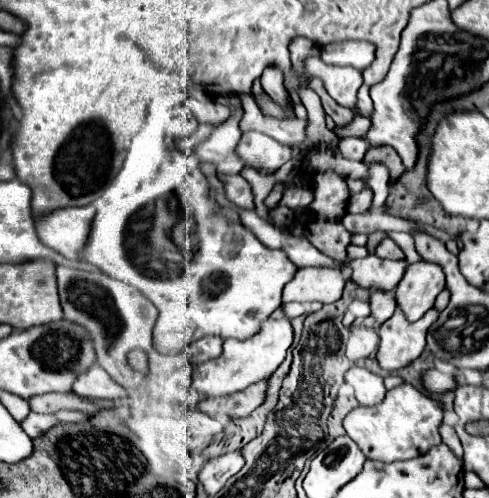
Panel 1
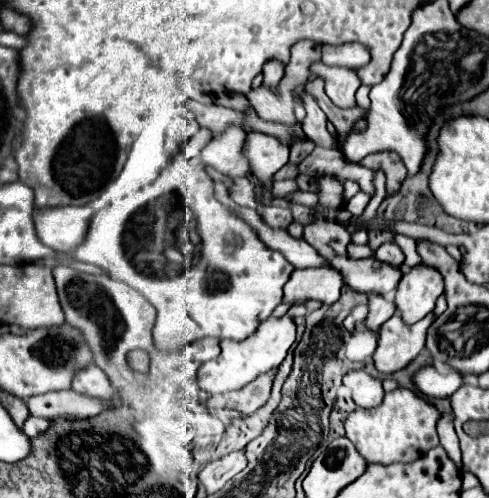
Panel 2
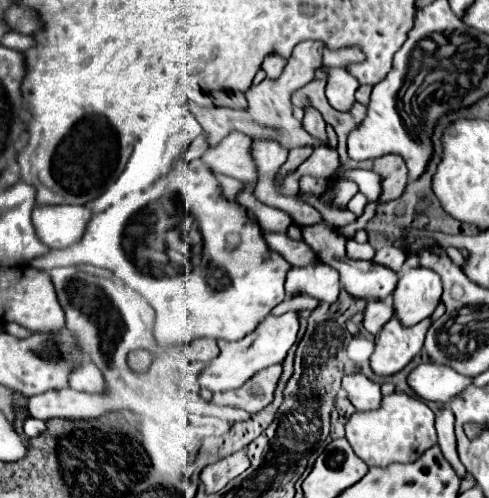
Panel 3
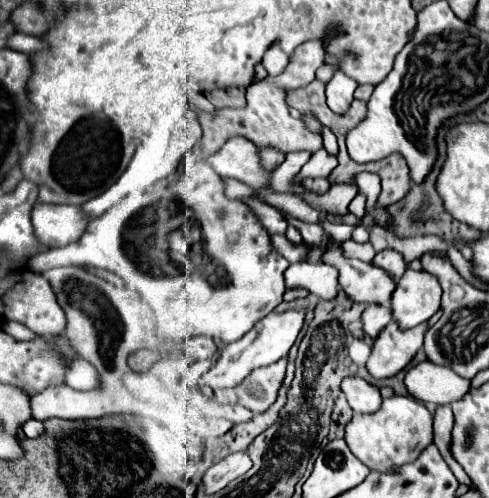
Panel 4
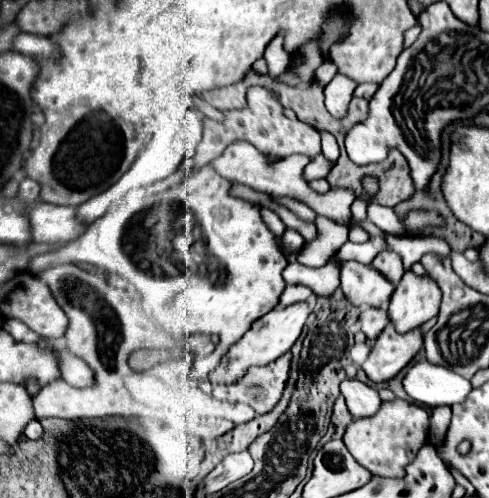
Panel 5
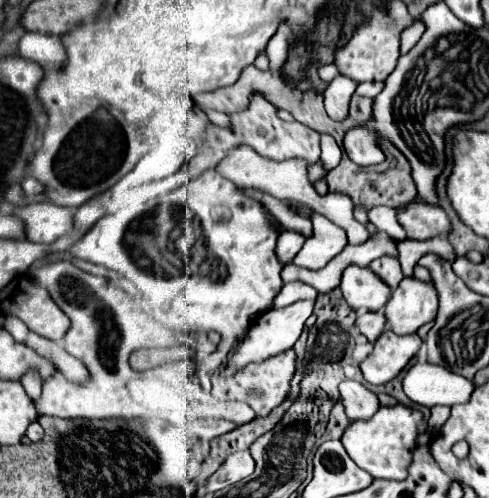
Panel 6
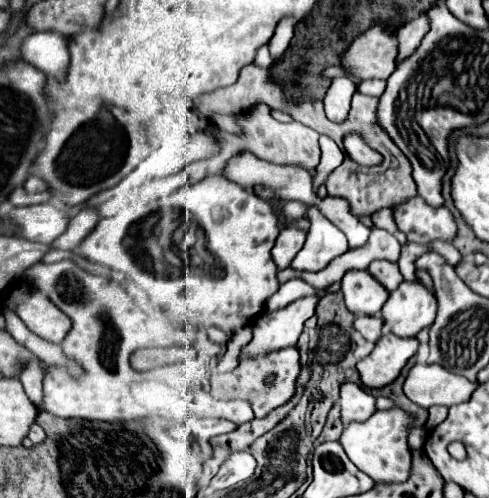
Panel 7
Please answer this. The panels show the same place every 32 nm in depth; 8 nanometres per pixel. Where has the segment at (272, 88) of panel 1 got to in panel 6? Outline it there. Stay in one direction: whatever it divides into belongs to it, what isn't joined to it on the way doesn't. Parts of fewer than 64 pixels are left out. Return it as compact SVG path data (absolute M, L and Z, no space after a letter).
M278 28L276 36L272 36L272 40L266 46L266 56L270 62L270 72L280 72L288 60L288 28Z

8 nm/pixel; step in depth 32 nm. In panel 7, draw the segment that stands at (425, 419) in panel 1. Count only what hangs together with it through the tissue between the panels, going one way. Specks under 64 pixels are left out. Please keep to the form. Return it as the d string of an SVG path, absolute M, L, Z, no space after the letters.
M402 408L378 410L364 422L348 424L338 442L344 446L348 458L374 482L404 482L410 476L412 452L408 446L408 436L414 422L416 416L408 414Z

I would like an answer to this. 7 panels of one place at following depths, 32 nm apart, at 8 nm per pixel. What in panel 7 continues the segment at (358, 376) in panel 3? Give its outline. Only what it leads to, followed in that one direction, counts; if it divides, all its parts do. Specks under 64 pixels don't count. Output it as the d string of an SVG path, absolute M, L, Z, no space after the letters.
M344 382L340 386L340 400L342 420L348 422L364 422L376 412L376 398L364 390L360 384Z

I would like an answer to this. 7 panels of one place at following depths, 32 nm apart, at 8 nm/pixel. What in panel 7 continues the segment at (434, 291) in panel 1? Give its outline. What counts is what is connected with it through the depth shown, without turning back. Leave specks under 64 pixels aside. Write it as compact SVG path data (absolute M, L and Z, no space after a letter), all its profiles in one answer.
M404 280L382 308L384 326L396 336L416 336L436 318L436 296L420 282Z

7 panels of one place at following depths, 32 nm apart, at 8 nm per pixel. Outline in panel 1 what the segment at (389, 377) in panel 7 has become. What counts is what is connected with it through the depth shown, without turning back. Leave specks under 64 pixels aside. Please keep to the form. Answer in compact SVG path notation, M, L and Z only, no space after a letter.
M400 308L388 318L380 328L380 348L378 348L378 362L384 370L392 372L398 370L420 356L426 346L426 332L430 324L438 318L438 310L430 308L420 320L408 322Z

